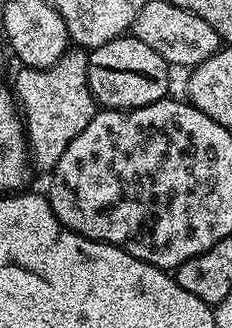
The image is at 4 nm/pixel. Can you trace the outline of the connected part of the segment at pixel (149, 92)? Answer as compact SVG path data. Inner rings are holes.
M132 35L116 37L89 53L89 86L101 109L138 109L166 100L171 66Z

